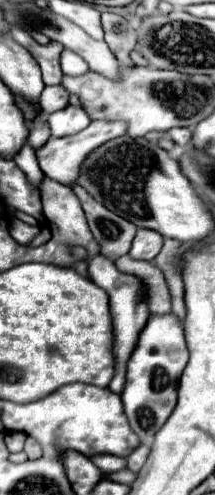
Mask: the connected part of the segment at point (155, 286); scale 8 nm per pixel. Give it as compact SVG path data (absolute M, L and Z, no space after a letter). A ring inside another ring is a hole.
M121 256L119 262L115 262L115 266L119 272L135 276L143 284L143 288L147 292L147 304L149 304L151 314L171 312L171 298L169 298L167 282L163 278L163 272L155 264L143 262L143 260L133 260L129 256Z

